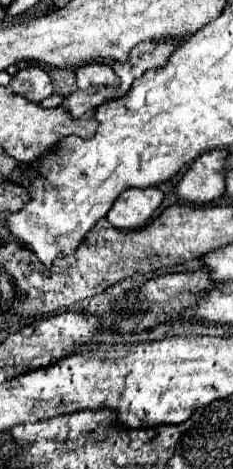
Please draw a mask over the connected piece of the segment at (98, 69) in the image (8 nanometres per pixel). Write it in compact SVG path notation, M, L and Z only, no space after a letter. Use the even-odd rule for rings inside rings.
M85 65L83 69L77 69L77 85L79 89L87 89L87 87L119 87L119 83L111 83L111 67L109 65Z

